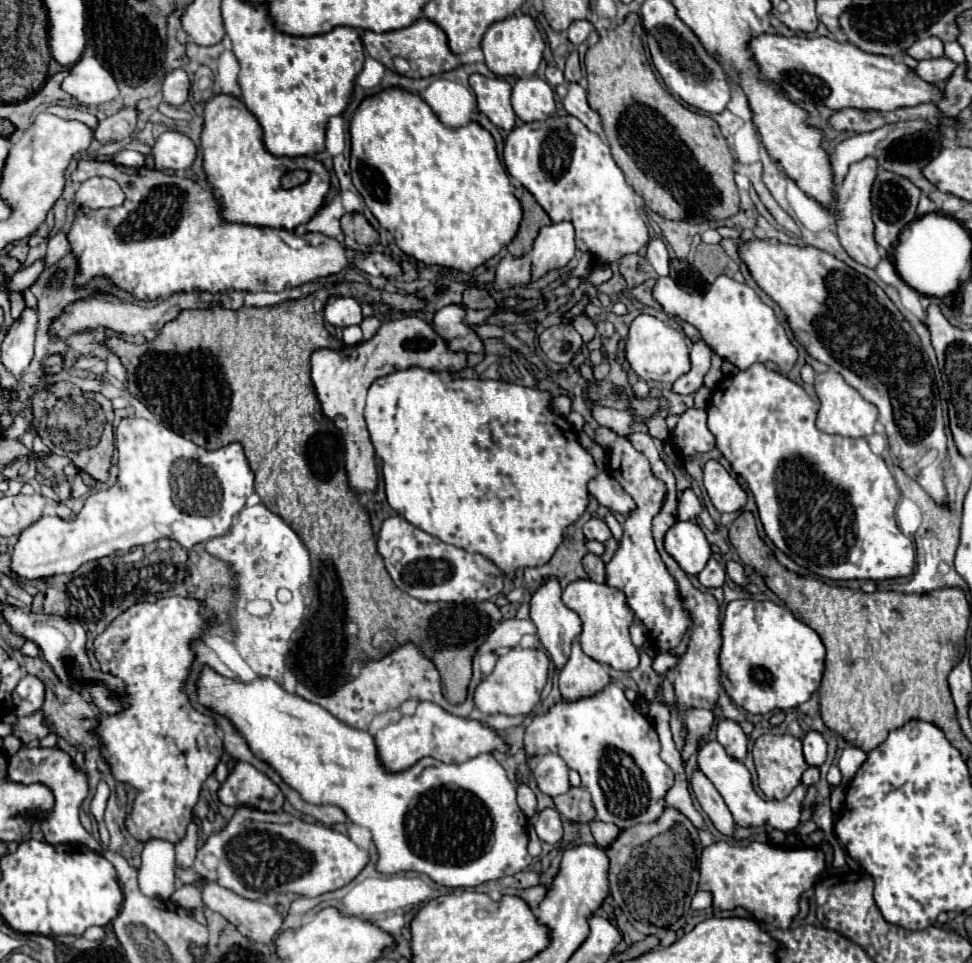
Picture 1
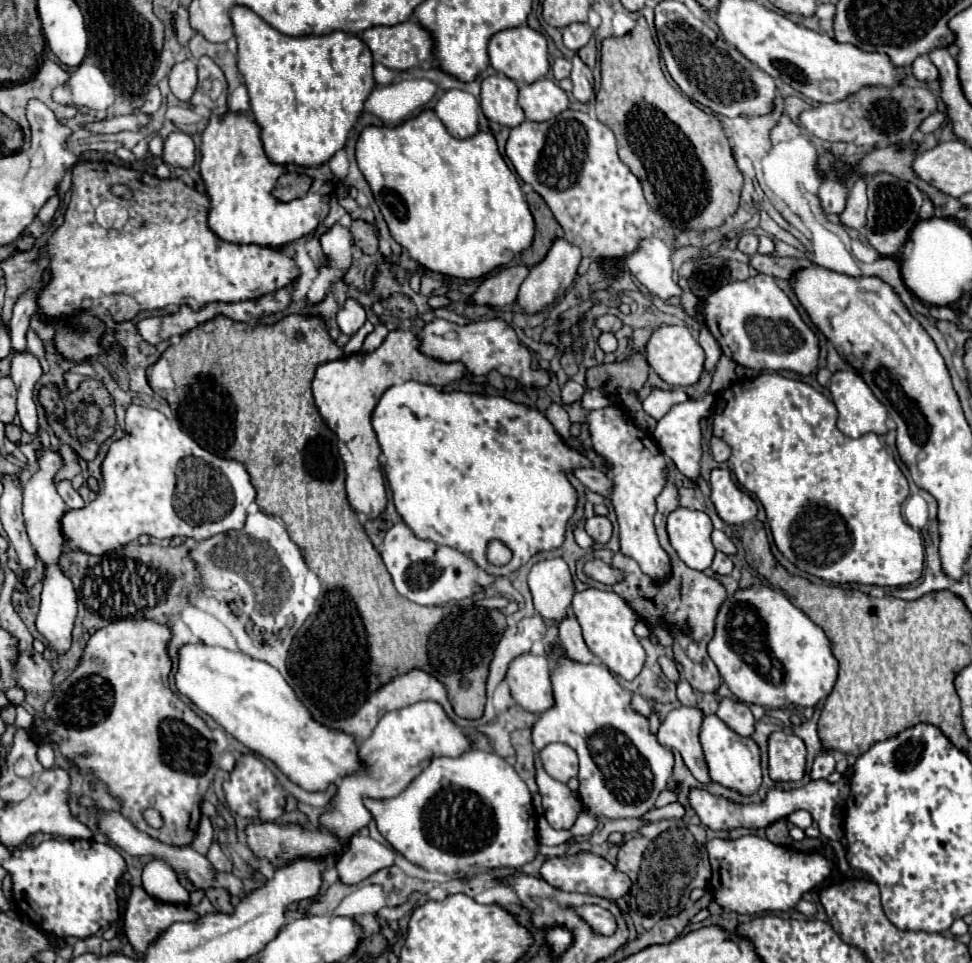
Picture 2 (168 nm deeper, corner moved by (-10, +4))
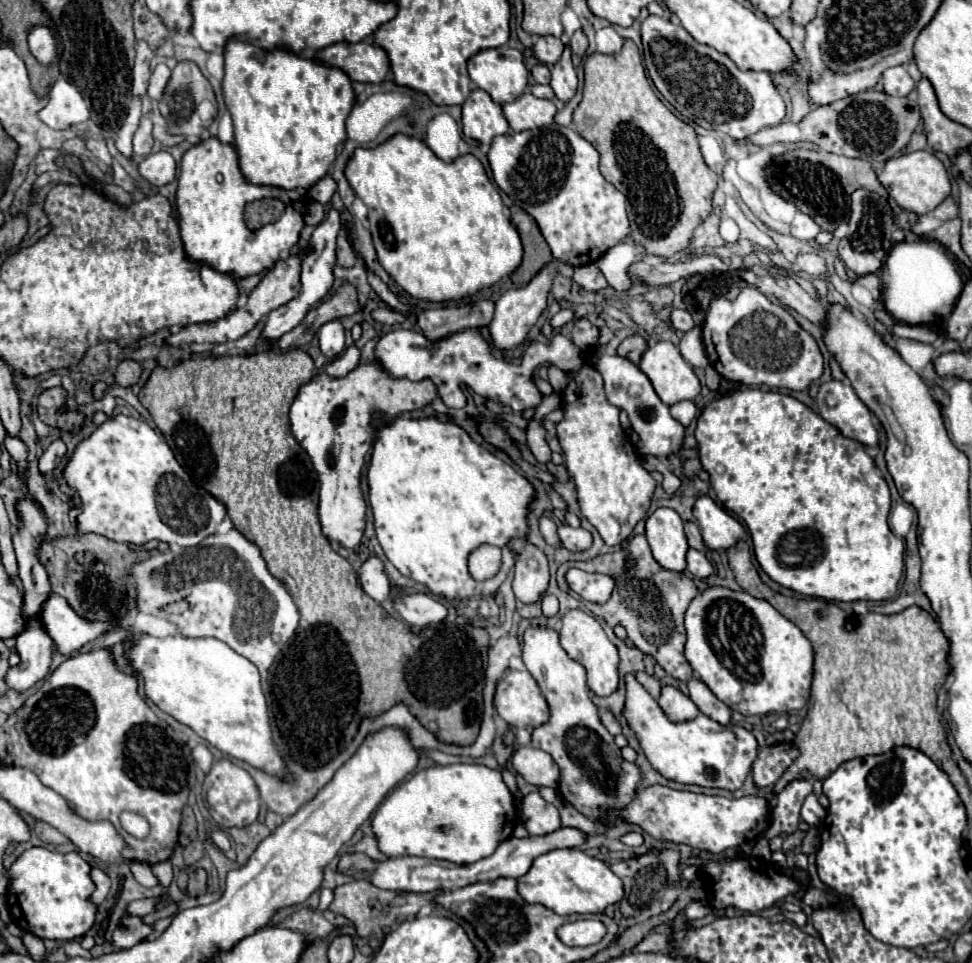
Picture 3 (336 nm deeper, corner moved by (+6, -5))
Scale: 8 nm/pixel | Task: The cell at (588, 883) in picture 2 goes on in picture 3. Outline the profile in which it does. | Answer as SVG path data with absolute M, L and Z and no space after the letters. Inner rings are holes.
M558 848L538 856L532 868L518 878L518 892L528 904L544 904L560 916L568 914L598 914L610 904L622 900L622 880L610 868L576 848Z

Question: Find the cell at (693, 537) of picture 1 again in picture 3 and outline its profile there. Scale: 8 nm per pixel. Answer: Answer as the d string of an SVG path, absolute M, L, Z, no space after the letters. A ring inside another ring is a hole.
M658 508L646 520L646 538L656 562L668 570L686 570L688 540L682 516L672 508Z

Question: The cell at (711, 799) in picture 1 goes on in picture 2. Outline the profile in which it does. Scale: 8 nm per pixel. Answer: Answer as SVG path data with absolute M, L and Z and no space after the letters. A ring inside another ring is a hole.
M680 705L678 709L668 713L656 737L660 745L680 751L684 765L692 771L692 775L700 783L710 783L708 767L704 767L704 753L700 751L700 739L698 739L702 717L704 713L700 707Z

